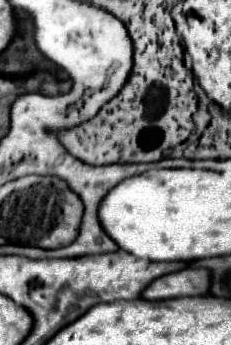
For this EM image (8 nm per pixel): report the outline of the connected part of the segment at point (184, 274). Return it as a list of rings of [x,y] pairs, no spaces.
[[[184,268],[180,272],[172,272],[154,280],[142,292],[142,298],[166,300],[166,298],[180,298],[180,296],[202,296],[208,292],[210,292],[210,270]]]

